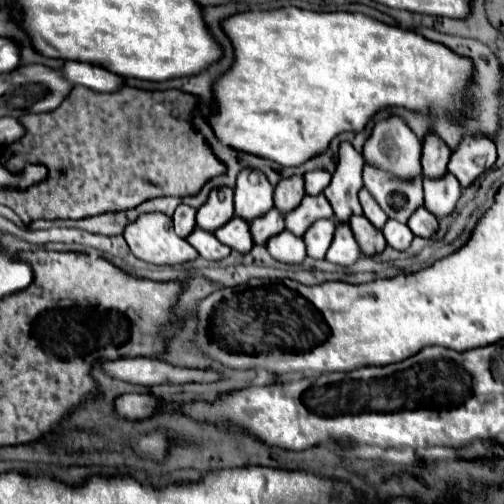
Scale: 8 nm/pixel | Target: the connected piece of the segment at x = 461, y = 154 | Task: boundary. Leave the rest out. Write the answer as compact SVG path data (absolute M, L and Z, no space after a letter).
M466 137L452 153L448 171L460 181L462 187L470 187L482 173L496 163L496 147L490 139Z

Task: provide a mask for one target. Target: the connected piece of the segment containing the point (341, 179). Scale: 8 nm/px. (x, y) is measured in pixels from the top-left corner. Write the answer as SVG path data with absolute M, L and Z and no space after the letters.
M342 143L336 173L332 175L330 185L324 189L324 195L340 223L348 223L352 215L362 215L362 207L358 203L358 191L364 187L362 169L362 153L358 153L350 143Z

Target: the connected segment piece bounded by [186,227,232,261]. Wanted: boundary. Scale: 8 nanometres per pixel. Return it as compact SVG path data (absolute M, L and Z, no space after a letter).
M198 227L186 237L186 241L190 241L192 247L194 247L204 259L208 259L208 261L220 261L220 259L228 257L230 251L232 251L232 249L228 249L228 245L220 243L220 241L214 237L214 233L202 231L202 229L198 229Z

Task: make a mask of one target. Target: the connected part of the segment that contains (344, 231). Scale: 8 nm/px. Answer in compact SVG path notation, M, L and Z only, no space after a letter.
M338 225L334 233L334 241L326 253L326 261L342 267L350 267L356 263L358 257L360 257L360 249L356 245L356 239L352 237L350 225Z

